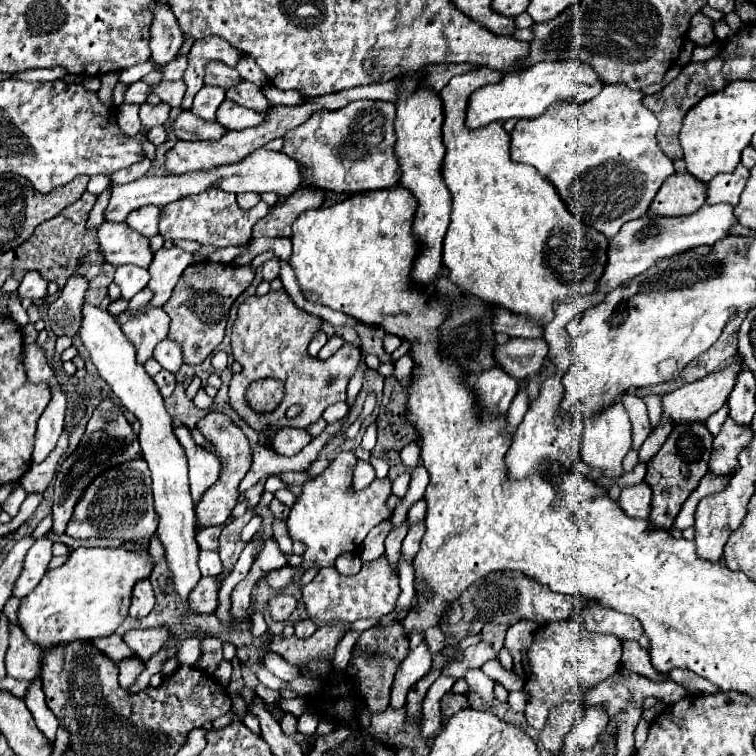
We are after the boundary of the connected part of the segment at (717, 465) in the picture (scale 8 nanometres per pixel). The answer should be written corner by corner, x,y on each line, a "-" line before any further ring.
732,418
726,420
720,434
714,438
714,450
710,460
710,472
734,472
740,450
752,440
750,428
740,428

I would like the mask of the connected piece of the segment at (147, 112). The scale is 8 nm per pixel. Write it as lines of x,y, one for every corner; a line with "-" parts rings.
144,102
140,106
140,120
142,120
142,126
144,128
154,128
154,126
160,126
160,124
166,124
168,122
168,114
170,114
170,106
168,104
148,104

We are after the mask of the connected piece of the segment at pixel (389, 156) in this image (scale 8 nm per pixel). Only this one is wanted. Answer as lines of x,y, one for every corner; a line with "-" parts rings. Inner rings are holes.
360,100
348,104
348,108
336,112
316,112
312,120
306,120
298,128
290,130
284,136
284,152
292,156
302,168
304,186
316,186
326,192
336,194
356,194
366,190
382,190
392,188
400,182
400,164
394,154
396,134
396,104
394,102
372,102
-
364,130
364,148
356,148
356,134
-
380,130
380,138
376,142
370,136

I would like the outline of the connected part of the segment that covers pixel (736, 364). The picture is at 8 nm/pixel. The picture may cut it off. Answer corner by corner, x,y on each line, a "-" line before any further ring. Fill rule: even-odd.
738,354
734,358
734,362
730,362
724,370
718,370
718,372
712,372
692,384
684,384
682,388
666,394
662,398
662,404
664,404
664,412
662,412
662,420
660,420
660,426
646,438
646,442
642,444
642,448
638,450
638,462
646,464
654,454
656,450
660,450
660,444
664,444
664,440
668,438
668,432
672,432
672,424
674,422
706,422
710,414
714,414
720,406
724,406
724,402
728,400
732,388
736,386
736,380
738,380
738,374
742,372
742,364
744,364
744,358

